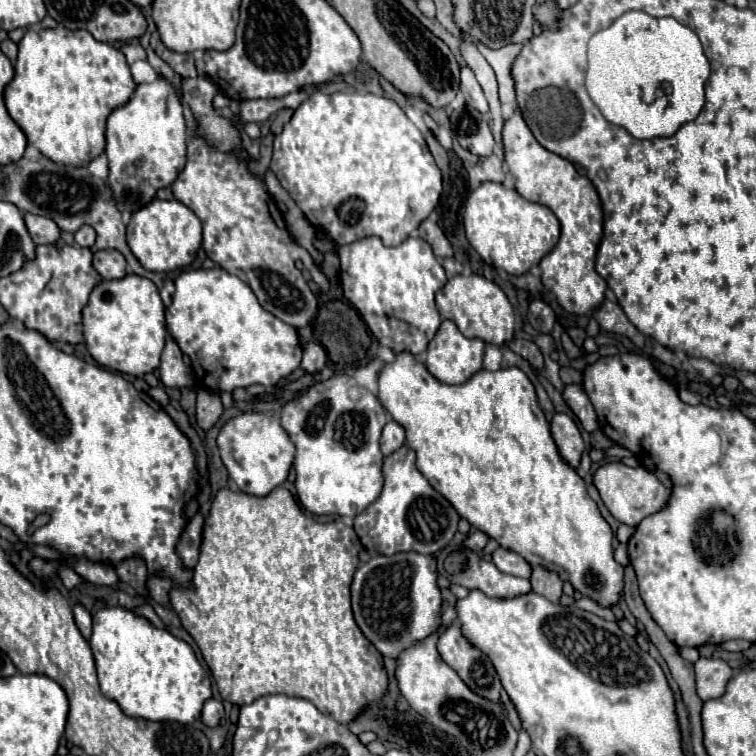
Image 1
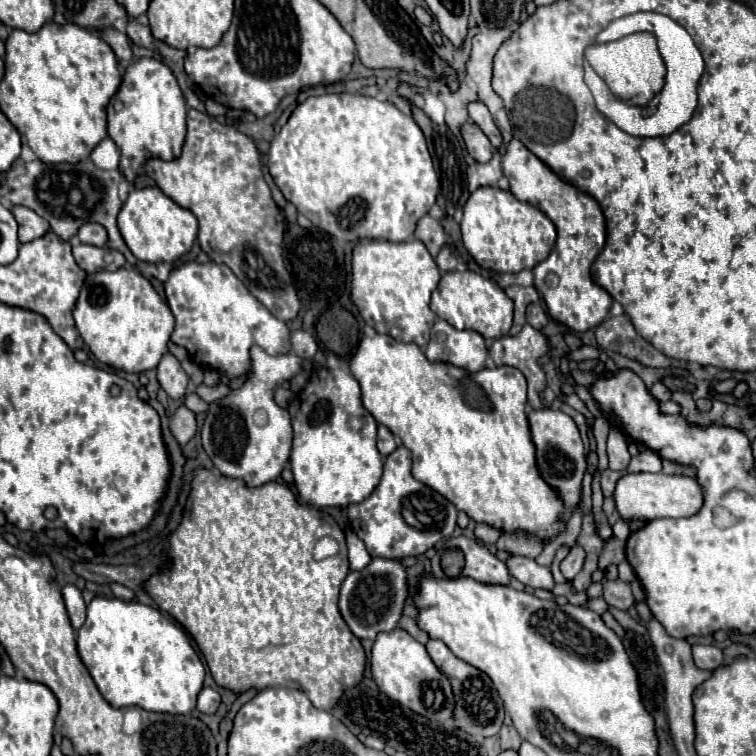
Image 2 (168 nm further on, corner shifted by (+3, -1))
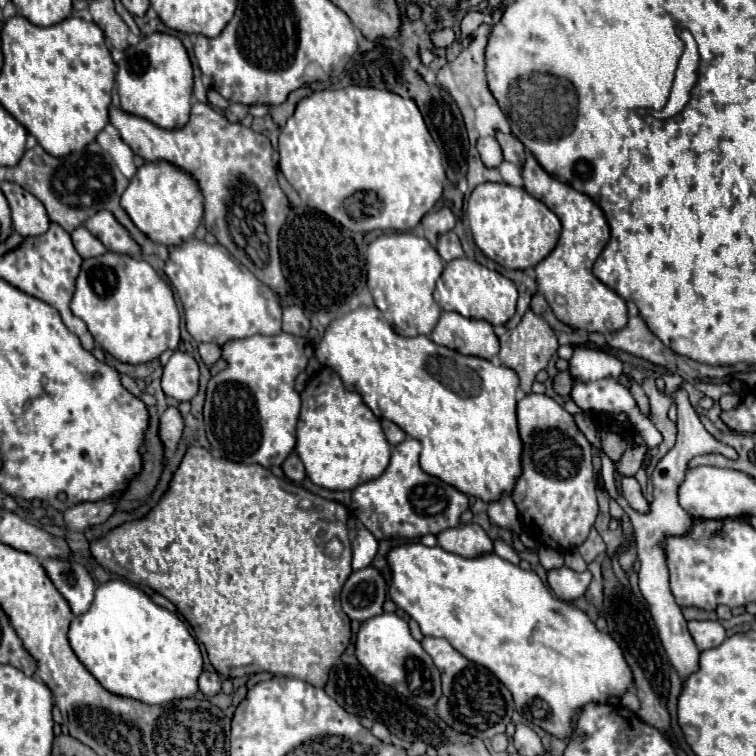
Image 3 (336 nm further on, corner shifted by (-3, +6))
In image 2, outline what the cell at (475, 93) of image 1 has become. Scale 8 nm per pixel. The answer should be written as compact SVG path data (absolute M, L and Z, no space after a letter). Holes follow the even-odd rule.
M478 100L478 102L472 102L472 104L468 106L468 112L470 112L472 122L480 126L480 130L488 136L488 140L492 142L492 146L494 146L498 152L502 152L504 140L502 140L500 130L498 130L498 128L496 128L496 124L492 122L492 116L490 116L488 108Z

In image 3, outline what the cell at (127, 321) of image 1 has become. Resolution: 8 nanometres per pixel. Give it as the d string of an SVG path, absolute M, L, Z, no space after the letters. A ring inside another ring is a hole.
M106 253L86 259L76 279L70 309L86 323L94 341L122 363L150 363L166 349L176 351L180 345L180 313L170 287L152 265L130 259L130 255Z

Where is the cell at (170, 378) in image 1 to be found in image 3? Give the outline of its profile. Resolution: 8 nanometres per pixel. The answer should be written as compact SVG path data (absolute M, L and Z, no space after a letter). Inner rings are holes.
M174 351L162 375L162 389L176 401L190 401L198 391L198 363L192 355Z

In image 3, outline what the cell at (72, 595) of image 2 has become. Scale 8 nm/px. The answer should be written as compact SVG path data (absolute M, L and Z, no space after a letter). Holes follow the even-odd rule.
M52 559L42 561L46 573L58 587L58 591L66 597L74 615L84 615L94 599L94 581L90 573L76 563L74 559Z

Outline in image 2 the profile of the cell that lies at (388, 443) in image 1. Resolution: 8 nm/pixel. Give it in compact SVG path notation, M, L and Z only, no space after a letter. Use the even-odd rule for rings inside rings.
M378 426L378 450L380 450L380 454L388 456L396 448L398 448L398 444L396 444L394 434L386 426Z

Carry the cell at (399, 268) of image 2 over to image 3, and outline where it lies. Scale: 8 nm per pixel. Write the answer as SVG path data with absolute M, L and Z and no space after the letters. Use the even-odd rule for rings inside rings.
M414 233L380 235L368 245L366 269L374 305L382 311L394 331L402 337L430 335L440 319L440 307L436 305L432 293L444 271L444 263L428 239Z

